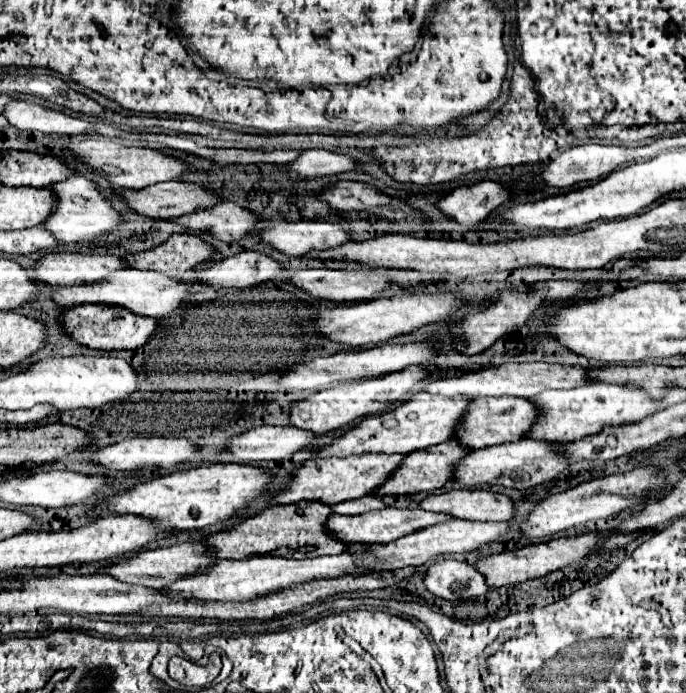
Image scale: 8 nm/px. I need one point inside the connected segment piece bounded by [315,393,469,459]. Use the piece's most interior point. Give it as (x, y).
(425, 419)

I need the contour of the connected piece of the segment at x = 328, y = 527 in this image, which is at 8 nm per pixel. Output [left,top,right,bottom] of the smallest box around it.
[325,507,453,543]

